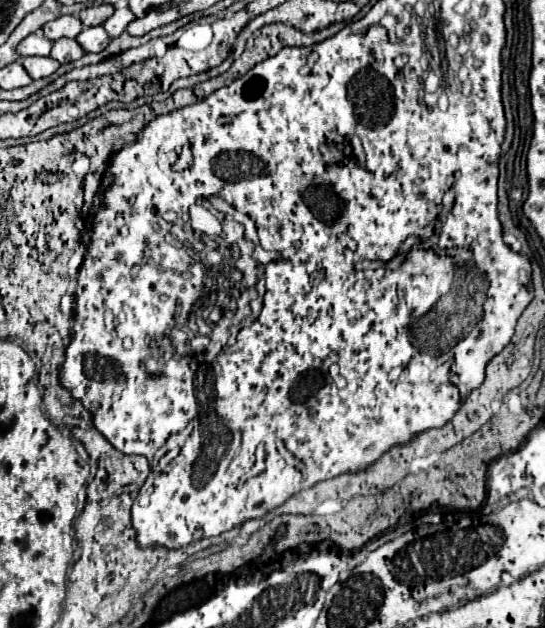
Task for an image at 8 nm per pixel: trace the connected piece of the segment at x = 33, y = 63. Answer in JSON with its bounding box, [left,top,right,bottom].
[23,57,59,79]

